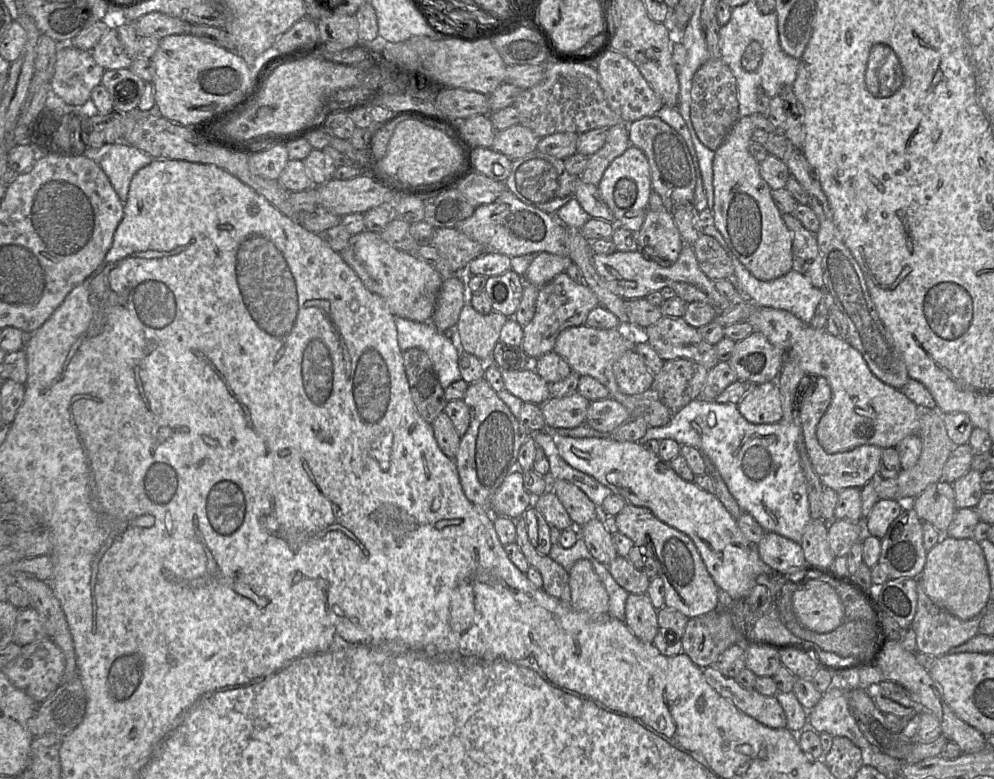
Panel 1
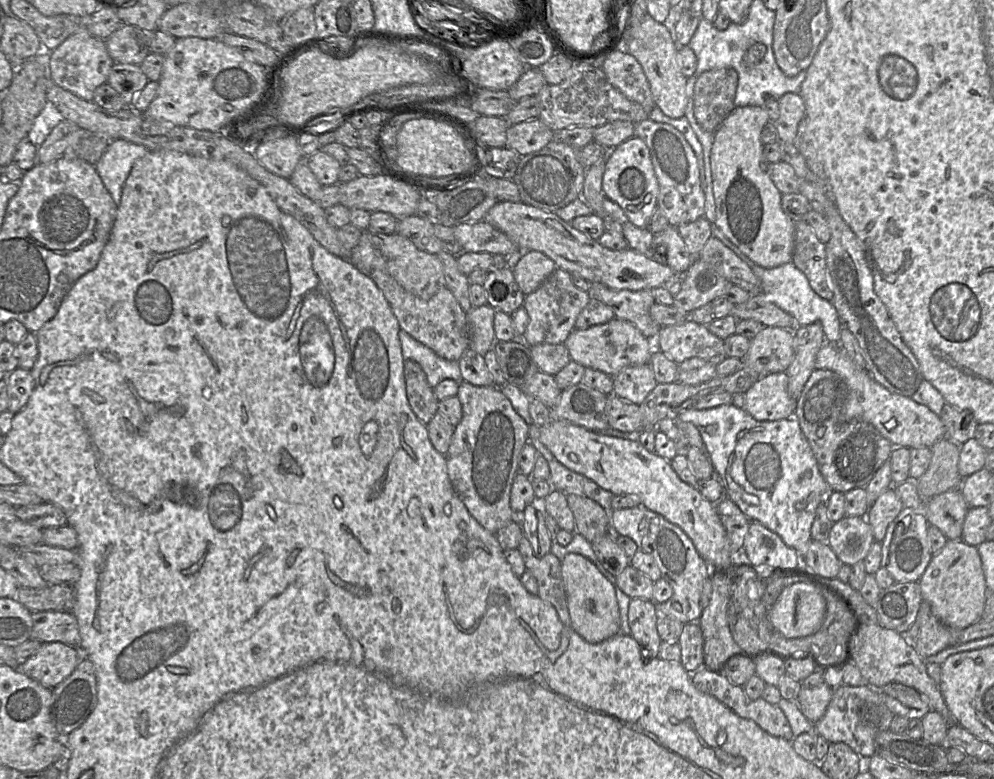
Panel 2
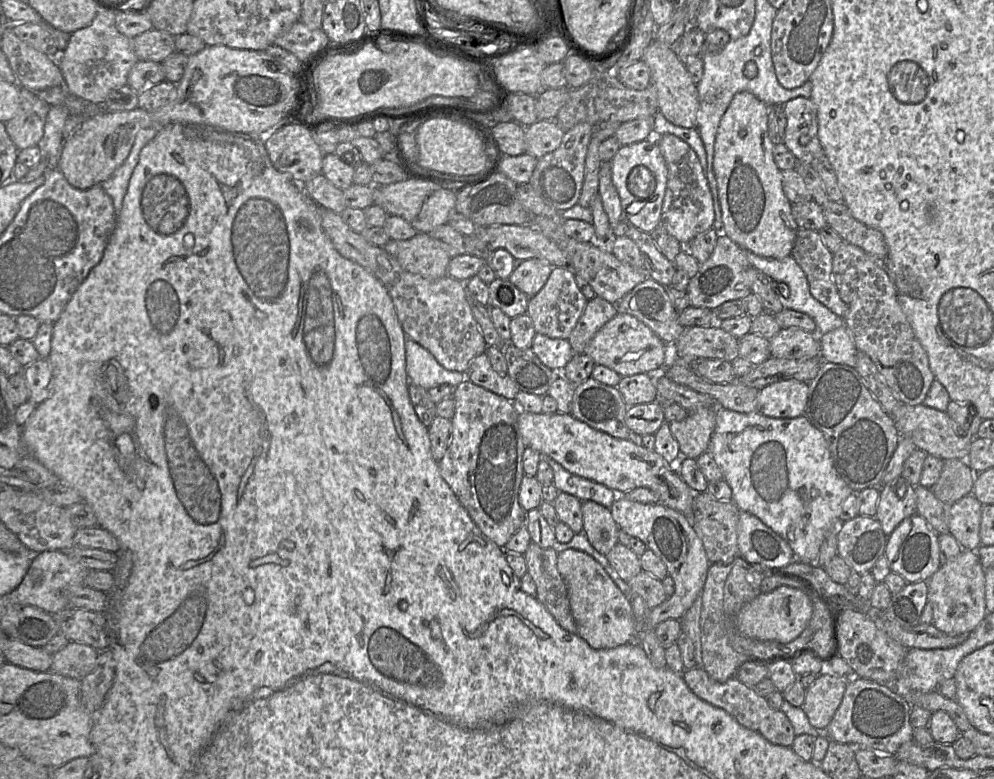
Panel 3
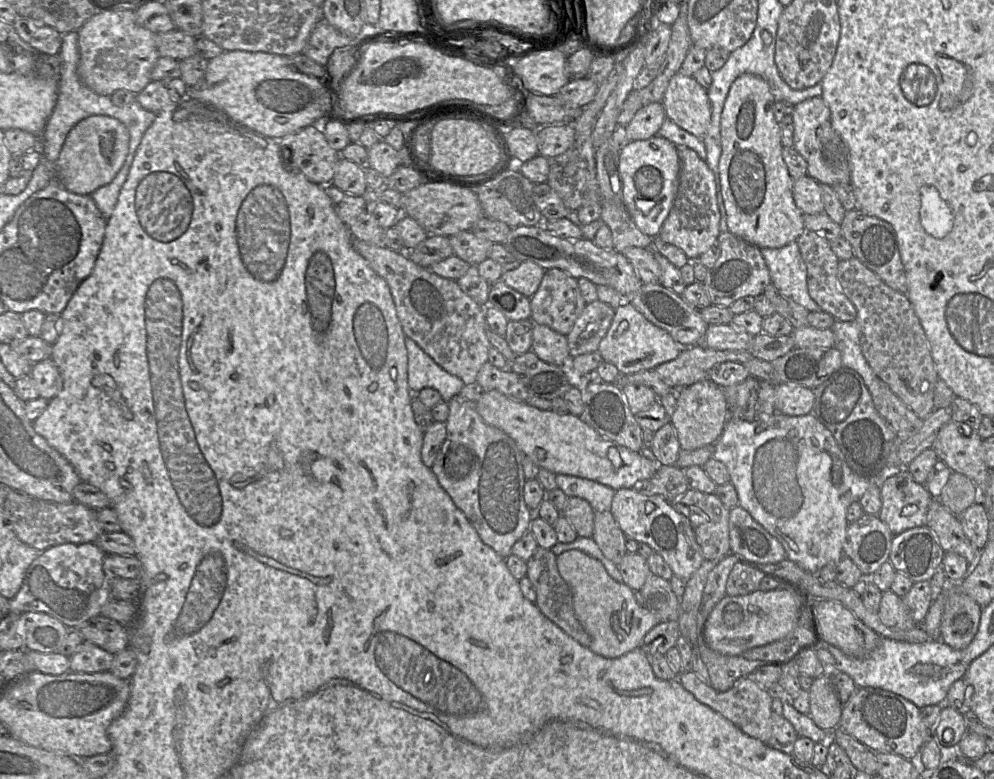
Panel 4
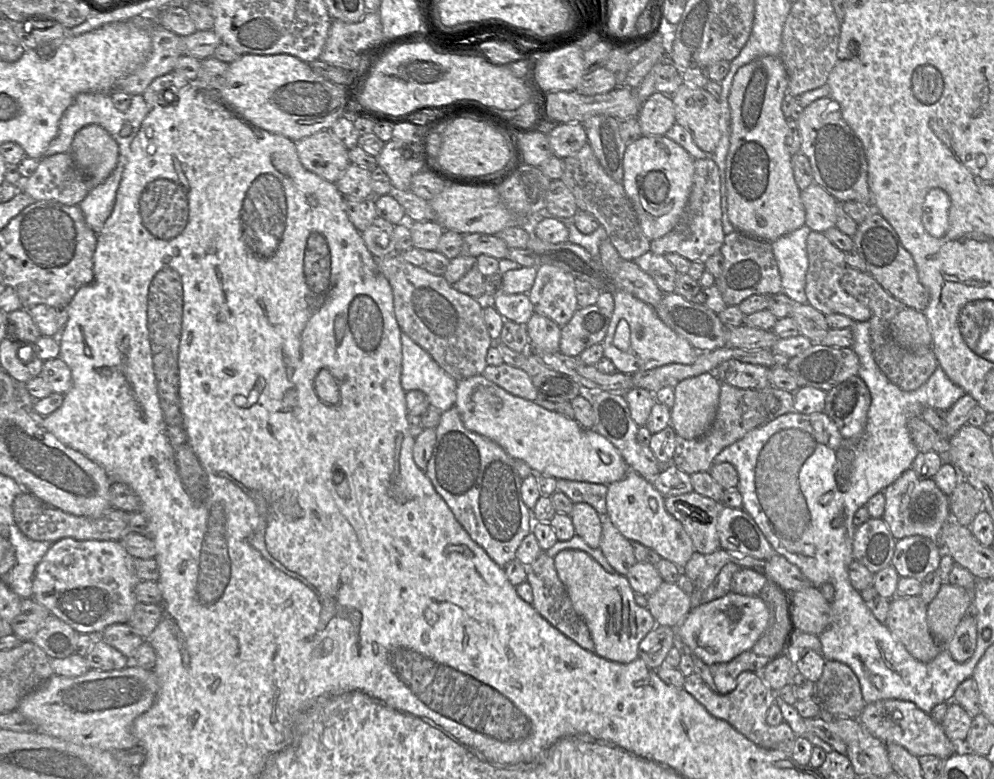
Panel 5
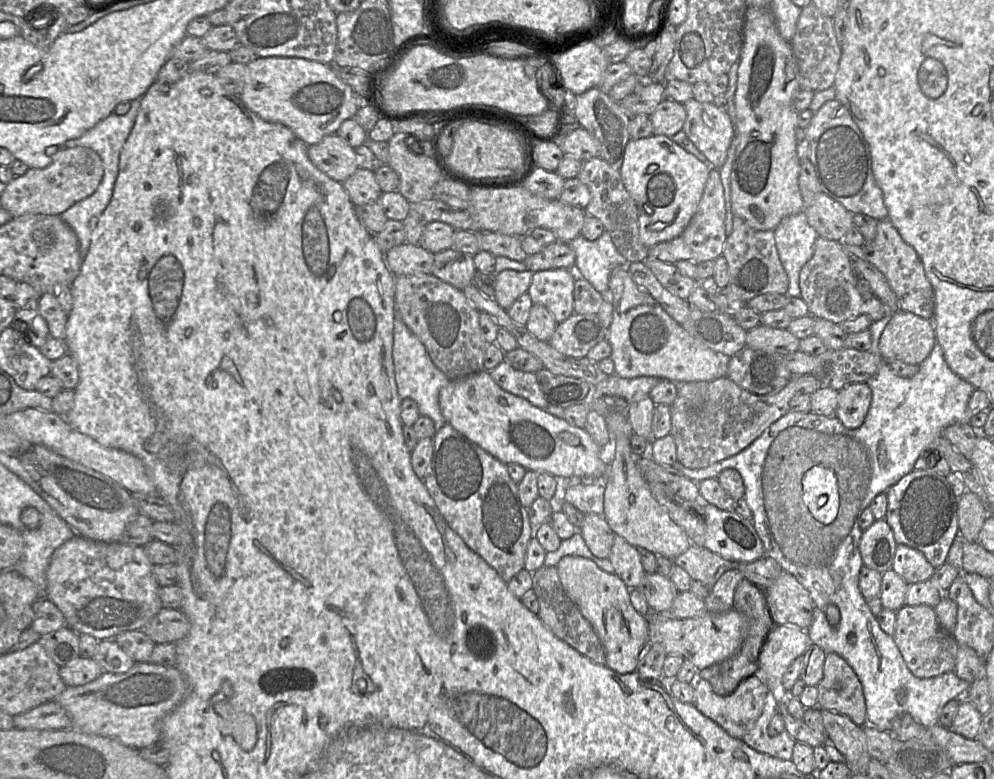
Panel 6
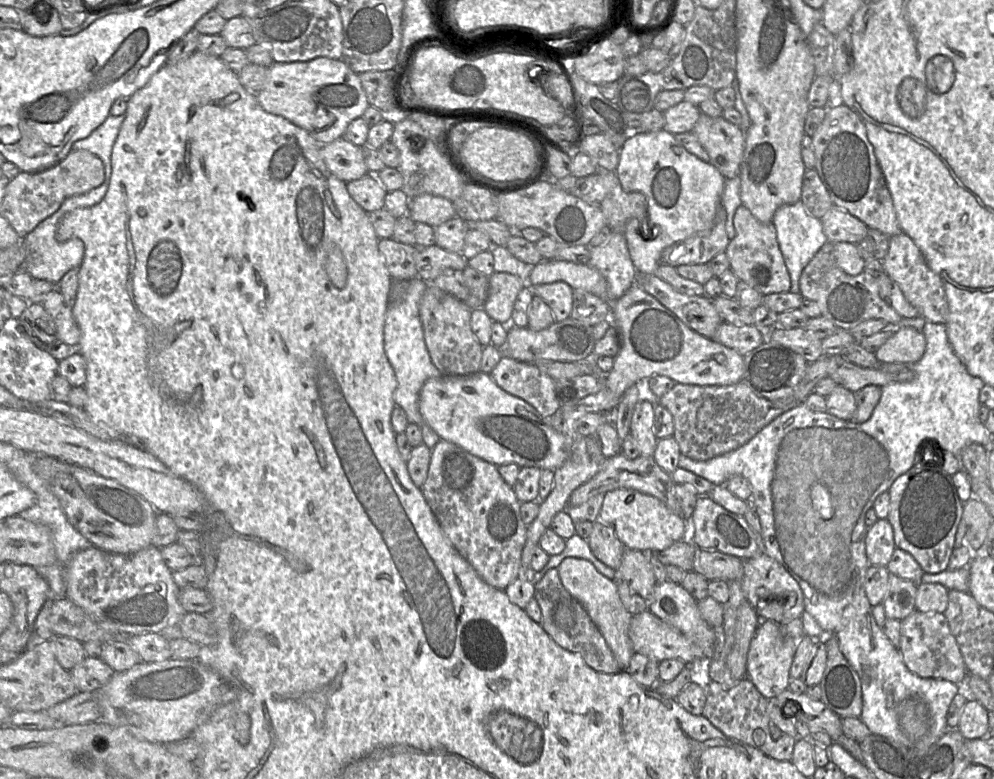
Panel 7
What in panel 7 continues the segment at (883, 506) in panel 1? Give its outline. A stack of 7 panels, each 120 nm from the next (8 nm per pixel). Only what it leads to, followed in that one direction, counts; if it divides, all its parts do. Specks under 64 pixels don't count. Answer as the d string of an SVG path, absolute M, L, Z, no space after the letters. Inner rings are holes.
M914 465L900 475L887 492L890 505L886 519L892 525L896 547L912 555L927 574L948 570L964 504L952 476L938 466Z

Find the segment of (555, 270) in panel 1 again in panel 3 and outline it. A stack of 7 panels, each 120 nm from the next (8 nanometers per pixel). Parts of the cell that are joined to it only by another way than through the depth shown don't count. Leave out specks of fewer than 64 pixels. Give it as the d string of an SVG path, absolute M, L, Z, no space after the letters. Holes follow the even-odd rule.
M536 258L522 260L508 280L531 298L543 288L553 268L549 263Z

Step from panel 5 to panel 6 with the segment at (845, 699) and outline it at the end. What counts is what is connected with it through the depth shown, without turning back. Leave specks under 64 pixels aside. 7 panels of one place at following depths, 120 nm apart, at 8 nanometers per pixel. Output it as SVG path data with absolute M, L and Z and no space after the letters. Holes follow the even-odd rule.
M834 652L826 654L823 678L817 688L817 708L846 715L858 726L867 724L862 684L843 657Z

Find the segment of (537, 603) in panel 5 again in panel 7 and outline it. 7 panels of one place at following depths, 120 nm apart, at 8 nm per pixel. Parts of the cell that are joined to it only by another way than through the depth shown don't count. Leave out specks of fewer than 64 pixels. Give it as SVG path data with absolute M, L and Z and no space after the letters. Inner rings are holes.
M552 568L534 584L534 598L541 609L541 626L562 648L581 655L586 664L597 672L615 674L620 667L603 635L582 604L563 586L557 568Z

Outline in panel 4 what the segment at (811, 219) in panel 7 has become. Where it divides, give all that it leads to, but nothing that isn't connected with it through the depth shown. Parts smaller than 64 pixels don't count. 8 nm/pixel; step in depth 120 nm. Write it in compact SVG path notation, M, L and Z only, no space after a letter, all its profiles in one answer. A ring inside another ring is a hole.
M797 241L781 248L761 248L769 270L771 283L786 297L809 312L821 312L820 306L809 296L807 268Z

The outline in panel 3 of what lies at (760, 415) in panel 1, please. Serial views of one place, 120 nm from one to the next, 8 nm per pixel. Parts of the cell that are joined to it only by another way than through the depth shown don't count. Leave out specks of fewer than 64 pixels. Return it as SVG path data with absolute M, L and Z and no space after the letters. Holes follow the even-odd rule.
M796 379L775 382L759 390L757 411L772 418L803 416L808 393L808 383Z

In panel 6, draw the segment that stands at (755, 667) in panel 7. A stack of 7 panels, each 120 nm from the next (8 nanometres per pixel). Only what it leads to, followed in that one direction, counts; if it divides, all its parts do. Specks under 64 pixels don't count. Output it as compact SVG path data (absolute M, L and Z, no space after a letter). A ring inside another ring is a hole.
M775 625L769 632L758 657L758 674L780 704L789 695L783 691L785 671L792 661L805 654L811 644L807 631L796 625Z

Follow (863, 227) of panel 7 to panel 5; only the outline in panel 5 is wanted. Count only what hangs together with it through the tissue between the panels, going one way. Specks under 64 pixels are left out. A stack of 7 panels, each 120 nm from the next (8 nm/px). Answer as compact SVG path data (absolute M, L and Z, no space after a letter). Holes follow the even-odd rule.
M816 182L801 190L801 201L805 207L805 224L817 232L825 232L836 226L836 209L839 201Z

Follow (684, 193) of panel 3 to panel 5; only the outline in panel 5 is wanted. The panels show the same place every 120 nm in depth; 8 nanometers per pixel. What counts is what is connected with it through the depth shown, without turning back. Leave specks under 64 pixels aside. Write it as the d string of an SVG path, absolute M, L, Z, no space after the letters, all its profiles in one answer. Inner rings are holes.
M711 158L695 159L693 185L688 202L674 228L664 236L650 241L650 251L659 255L677 253L691 262L704 263L720 250L724 237L719 168Z

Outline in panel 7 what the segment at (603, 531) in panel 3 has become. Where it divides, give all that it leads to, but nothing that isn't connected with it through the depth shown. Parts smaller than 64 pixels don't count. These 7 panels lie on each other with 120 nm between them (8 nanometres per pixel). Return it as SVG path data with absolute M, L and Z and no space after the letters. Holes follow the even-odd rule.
M626 548L617 573L619 579L649 603L657 580L645 552Z

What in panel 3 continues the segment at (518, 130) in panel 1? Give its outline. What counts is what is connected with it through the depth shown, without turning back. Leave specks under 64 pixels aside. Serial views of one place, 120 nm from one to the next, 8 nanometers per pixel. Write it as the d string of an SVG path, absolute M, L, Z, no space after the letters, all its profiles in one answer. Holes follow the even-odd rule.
M538 120L525 128L526 153L539 159L556 150L564 134L554 120Z

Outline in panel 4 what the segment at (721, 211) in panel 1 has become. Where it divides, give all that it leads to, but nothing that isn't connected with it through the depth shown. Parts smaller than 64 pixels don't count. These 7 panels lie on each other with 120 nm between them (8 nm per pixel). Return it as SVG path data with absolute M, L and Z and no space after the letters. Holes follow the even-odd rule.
M742 74L732 83L721 116L719 175L728 231L759 248L781 248L796 241L805 229L803 212L796 206L793 197L794 179L782 156L781 129L773 111L775 102L764 79Z

